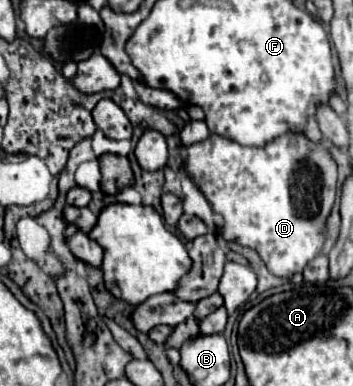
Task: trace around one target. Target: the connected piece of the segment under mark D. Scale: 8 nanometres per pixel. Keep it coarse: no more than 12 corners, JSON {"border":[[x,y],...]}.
{"border":[[211,134],[185,170],[221,236],[291,278],[321,252],[337,166],[283,134]]}

